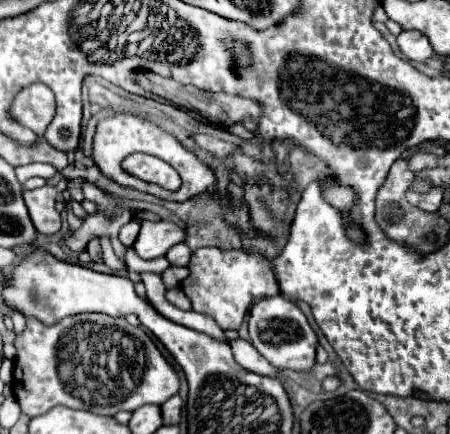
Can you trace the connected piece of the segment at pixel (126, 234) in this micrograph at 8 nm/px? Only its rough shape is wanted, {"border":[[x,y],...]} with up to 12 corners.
{"border":[[127,222],[119,232],[119,240],[125,246],[131,246],[139,222]]}

